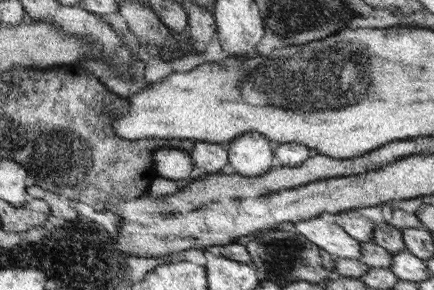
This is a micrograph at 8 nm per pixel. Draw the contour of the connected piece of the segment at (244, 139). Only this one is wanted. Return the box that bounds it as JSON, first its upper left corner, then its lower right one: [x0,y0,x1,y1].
[227,132,277,177]

